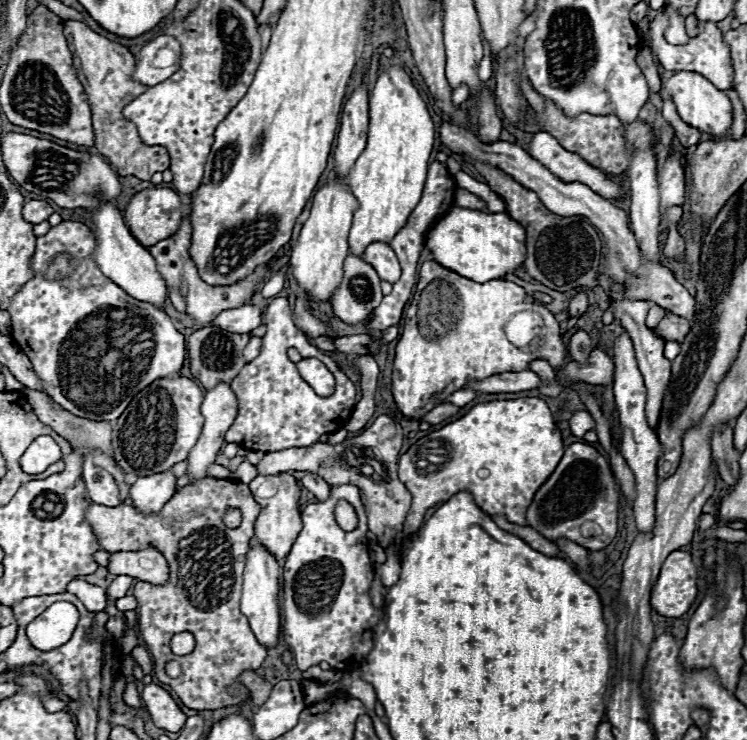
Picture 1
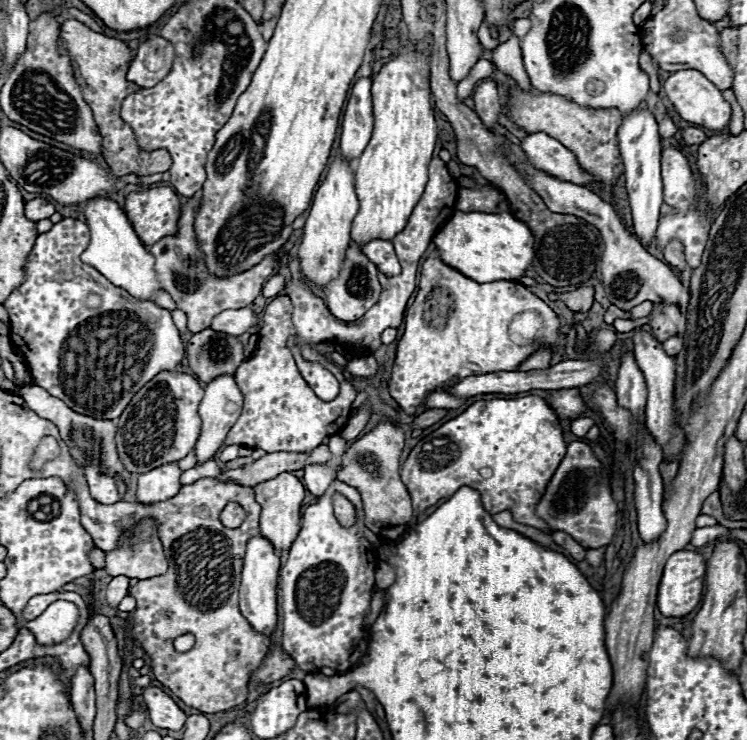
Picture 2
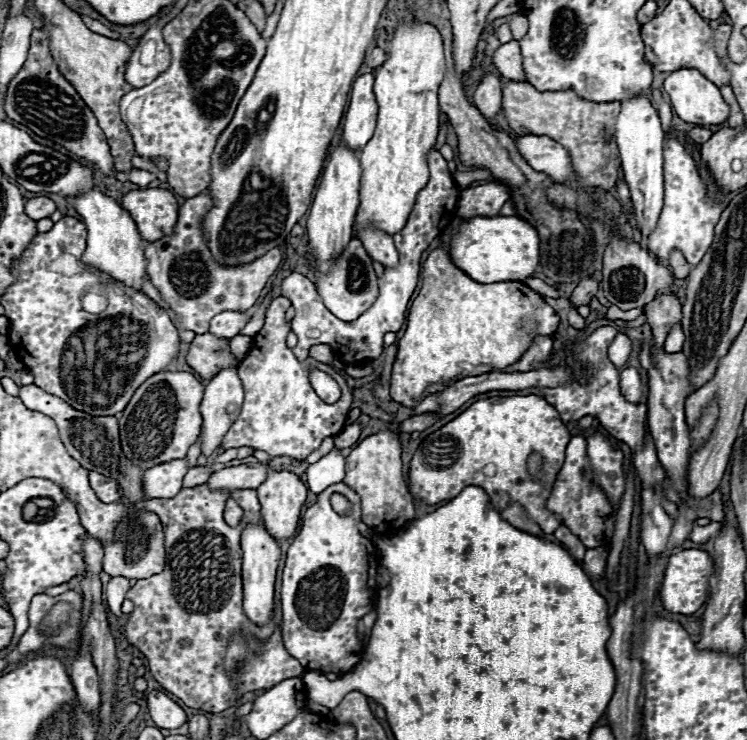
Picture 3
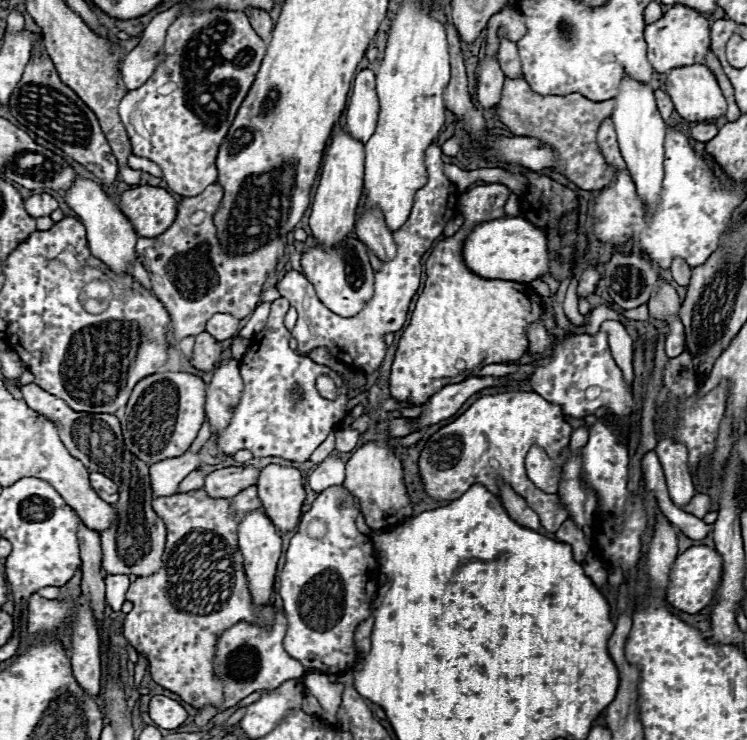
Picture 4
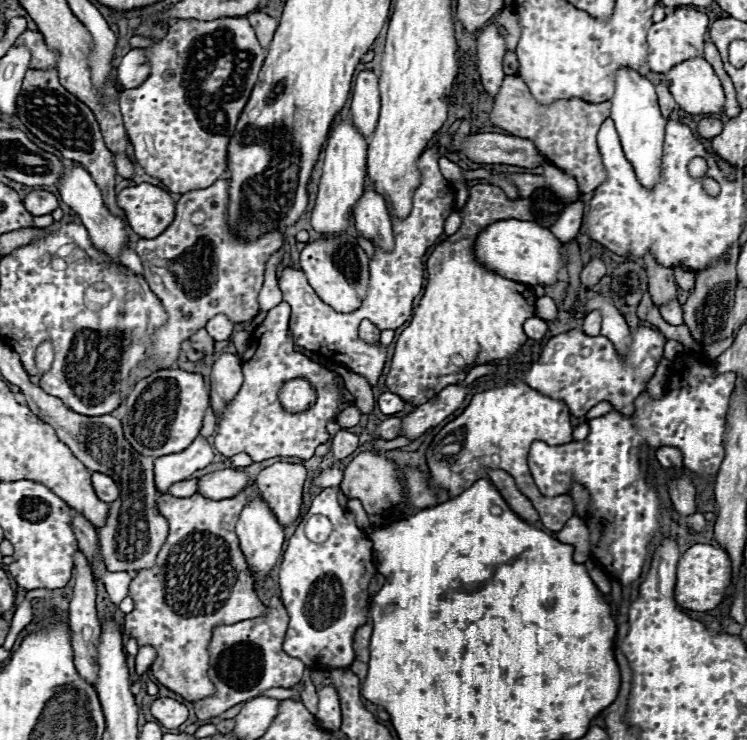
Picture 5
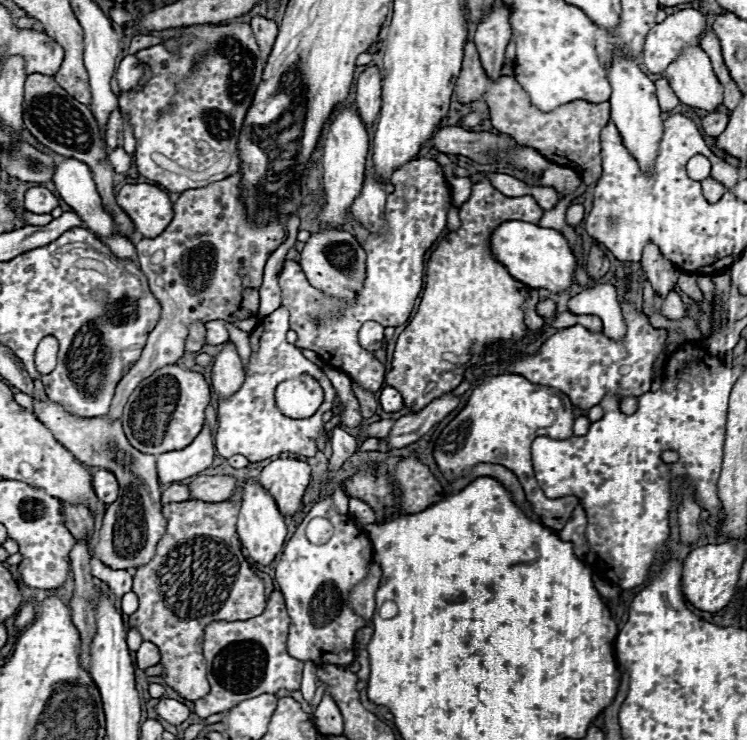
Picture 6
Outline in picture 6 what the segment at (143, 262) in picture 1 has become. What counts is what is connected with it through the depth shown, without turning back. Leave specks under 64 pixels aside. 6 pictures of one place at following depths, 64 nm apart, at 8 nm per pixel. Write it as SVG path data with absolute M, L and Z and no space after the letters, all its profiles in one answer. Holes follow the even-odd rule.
M76 158L62 160L60 164L56 164L52 180L60 198L82 216L88 230L92 230L100 238L116 234L114 220L104 212L92 172L84 162Z

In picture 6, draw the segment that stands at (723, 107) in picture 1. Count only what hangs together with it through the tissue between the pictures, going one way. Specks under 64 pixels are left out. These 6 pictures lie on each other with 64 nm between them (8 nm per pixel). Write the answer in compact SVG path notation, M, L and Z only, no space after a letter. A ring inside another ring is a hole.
M700 46L684 48L662 76L670 82L682 104L708 112L722 106L724 88L712 72L710 58Z

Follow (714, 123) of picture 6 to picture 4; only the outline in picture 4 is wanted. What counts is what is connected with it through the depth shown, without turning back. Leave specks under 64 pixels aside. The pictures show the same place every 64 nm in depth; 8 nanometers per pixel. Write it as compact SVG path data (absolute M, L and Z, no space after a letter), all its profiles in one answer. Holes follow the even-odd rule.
M700 122L692 128L692 138L698 142L708 142L718 134L718 126L714 122Z

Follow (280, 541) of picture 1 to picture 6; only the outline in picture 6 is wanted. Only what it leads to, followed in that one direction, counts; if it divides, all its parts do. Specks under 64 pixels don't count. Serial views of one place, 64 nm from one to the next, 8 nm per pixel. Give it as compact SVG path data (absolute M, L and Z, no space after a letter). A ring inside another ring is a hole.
M278 458L260 472L258 482L270 490L278 510L292 516L310 484L310 464L296 458Z

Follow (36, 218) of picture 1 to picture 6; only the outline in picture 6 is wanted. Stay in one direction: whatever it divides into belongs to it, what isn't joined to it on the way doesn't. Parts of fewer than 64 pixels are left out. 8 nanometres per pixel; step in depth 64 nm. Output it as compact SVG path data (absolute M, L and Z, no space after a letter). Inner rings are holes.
M34 186L28 188L26 198L24 198L24 208L34 214L46 214L52 212L58 206L58 198L44 186Z

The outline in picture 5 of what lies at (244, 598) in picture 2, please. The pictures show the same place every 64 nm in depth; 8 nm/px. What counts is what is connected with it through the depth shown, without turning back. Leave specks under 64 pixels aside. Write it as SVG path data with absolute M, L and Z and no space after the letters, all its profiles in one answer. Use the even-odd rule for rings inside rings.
M256 494L256 498L252 498L252 502L248 502L248 506L244 506L244 510L240 514L240 520L236 524L236 534L240 538L240 548L246 556L246 562L250 566L250 570L254 572L254 576L258 576L258 578L268 576L268 572L274 568L278 556L282 554L284 526L278 522L278 518L270 510L268 502L260 494Z

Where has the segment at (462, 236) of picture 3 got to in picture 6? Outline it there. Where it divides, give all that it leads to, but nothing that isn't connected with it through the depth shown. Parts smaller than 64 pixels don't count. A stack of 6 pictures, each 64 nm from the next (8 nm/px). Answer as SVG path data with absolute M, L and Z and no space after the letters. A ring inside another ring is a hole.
M510 220L496 228L490 244L496 260L508 268L510 276L530 288L544 288L554 294L560 294L576 284L574 278L578 262L568 246L568 240L554 228L540 228L530 222Z

